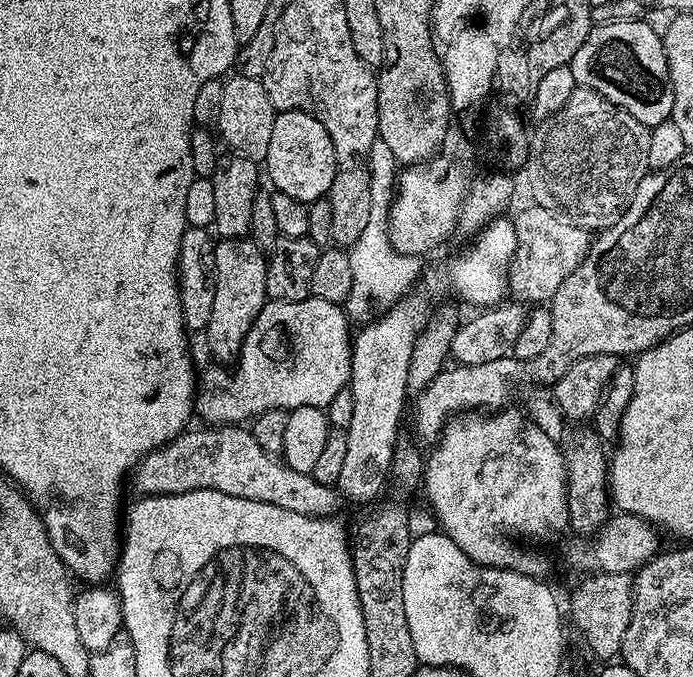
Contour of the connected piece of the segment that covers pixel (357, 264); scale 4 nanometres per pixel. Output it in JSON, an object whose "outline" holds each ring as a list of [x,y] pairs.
{"outline":[[[376,139],[366,157],[366,167],[370,174],[370,215],[369,223],[365,227],[364,233],[352,244],[349,249],[351,277],[353,285],[346,301],[346,314],[348,318],[357,325],[364,326],[373,320],[383,316],[393,305],[401,301],[416,286],[416,280],[421,279],[424,267],[423,261],[416,256],[403,255],[390,242],[389,236],[389,210],[392,207],[392,197],[395,195],[395,183],[398,179],[398,165],[394,154],[391,153],[390,146],[386,142]]]}

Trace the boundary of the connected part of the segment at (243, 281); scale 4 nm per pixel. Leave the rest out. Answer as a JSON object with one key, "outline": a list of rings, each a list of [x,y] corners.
{"outline":[[[249,238],[239,240],[221,239],[214,250],[214,274],[216,275],[216,289],[214,290],[214,310],[210,313],[210,322],[206,329],[208,348],[212,351],[213,361],[228,366],[239,357],[242,346],[246,342],[246,334],[250,334],[250,326],[258,318],[268,300],[266,290],[266,274],[268,273],[268,256]]]}

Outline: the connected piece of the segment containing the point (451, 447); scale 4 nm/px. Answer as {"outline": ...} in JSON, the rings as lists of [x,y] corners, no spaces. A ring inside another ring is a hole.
{"outline":[[[496,410],[491,414],[461,414],[452,417],[445,424],[443,432],[440,433],[440,439],[436,441],[434,447],[429,451],[433,452],[427,453],[422,491],[424,490],[425,494],[428,495],[428,504],[432,507],[437,522],[440,523],[437,524],[439,531],[450,537],[454,542],[454,546],[458,546],[458,550],[462,550],[462,554],[466,554],[466,558],[470,558],[475,564],[480,564],[484,568],[505,568],[506,570],[521,572],[527,576],[544,578],[547,577],[548,572],[547,558],[540,552],[527,552],[526,549],[519,548],[512,540],[552,540],[555,538],[556,532],[565,531],[568,528],[568,507],[566,506],[568,475],[564,465],[564,453],[561,445],[546,434],[542,434],[542,430],[538,430],[538,426],[532,423],[523,411],[508,411]]]}

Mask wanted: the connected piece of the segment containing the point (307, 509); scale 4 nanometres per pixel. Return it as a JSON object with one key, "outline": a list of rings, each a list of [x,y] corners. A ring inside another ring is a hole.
{"outline":[[[200,426],[197,432],[192,431],[181,432],[168,444],[161,444],[137,462],[130,476],[130,488],[132,484],[137,497],[186,494],[190,490],[218,490],[222,494],[230,494],[230,498],[246,498],[250,502],[282,506],[282,510],[290,510],[294,514],[331,517],[337,515],[342,496],[333,485],[318,482],[309,473],[299,472],[285,464],[280,456],[271,456],[266,450],[262,450],[262,446],[258,446],[254,434],[247,427]]]}

